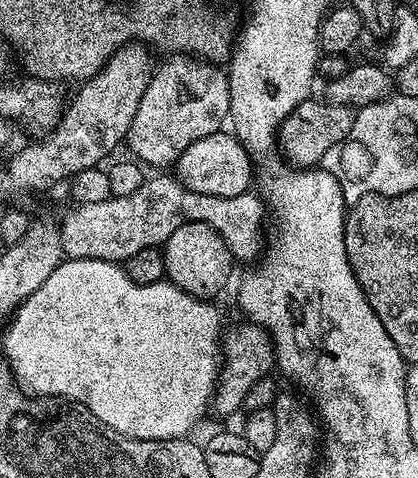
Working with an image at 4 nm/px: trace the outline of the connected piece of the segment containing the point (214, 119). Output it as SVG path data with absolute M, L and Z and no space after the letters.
M192 56L169 57L161 68L153 73L146 92L142 92L142 104L138 104L138 112L134 116L134 124L130 124L130 132L126 139L126 146L133 150L135 161L145 167L171 167L194 144L194 140L202 140L202 136L210 136L225 125L230 114L232 97L228 87L227 73L219 65Z

